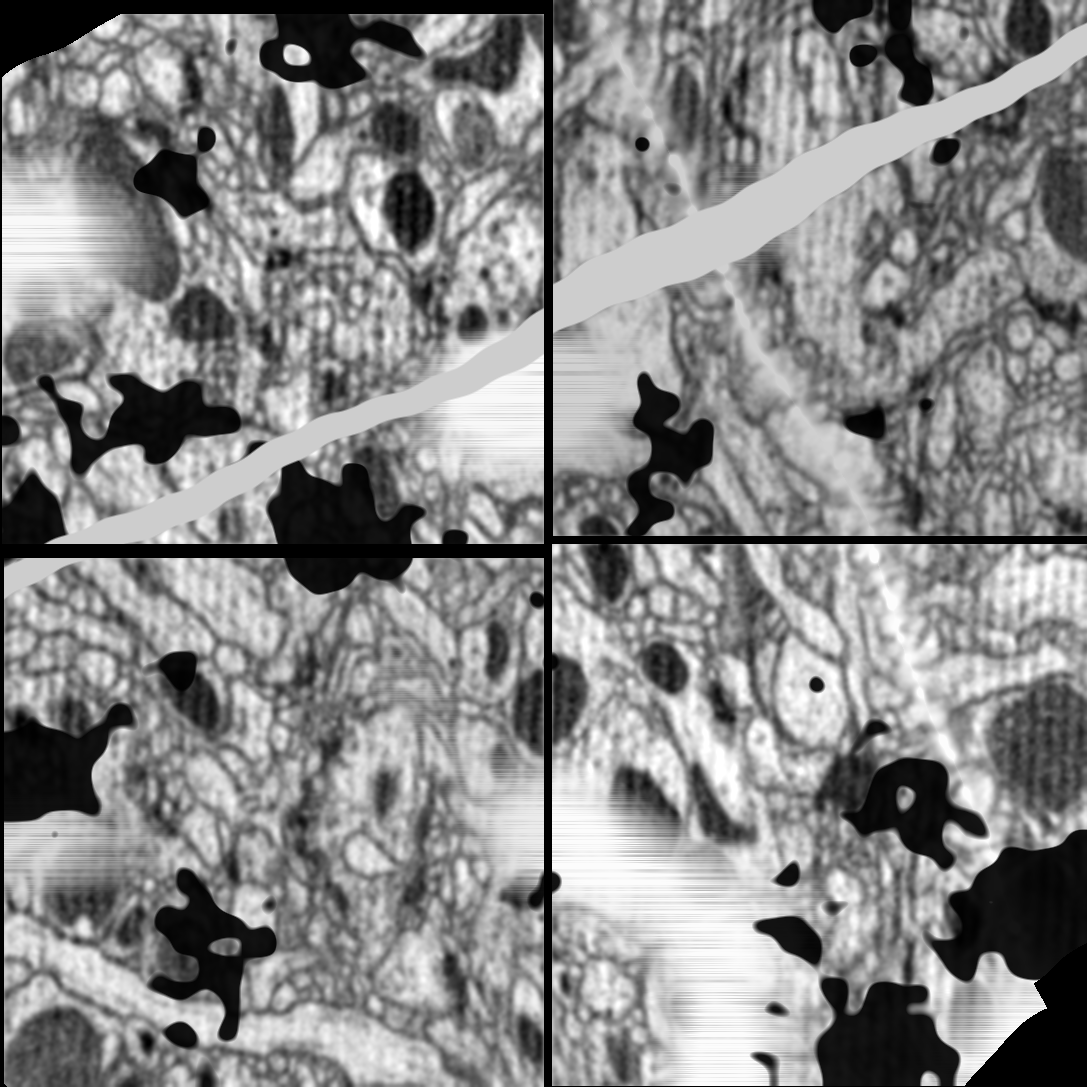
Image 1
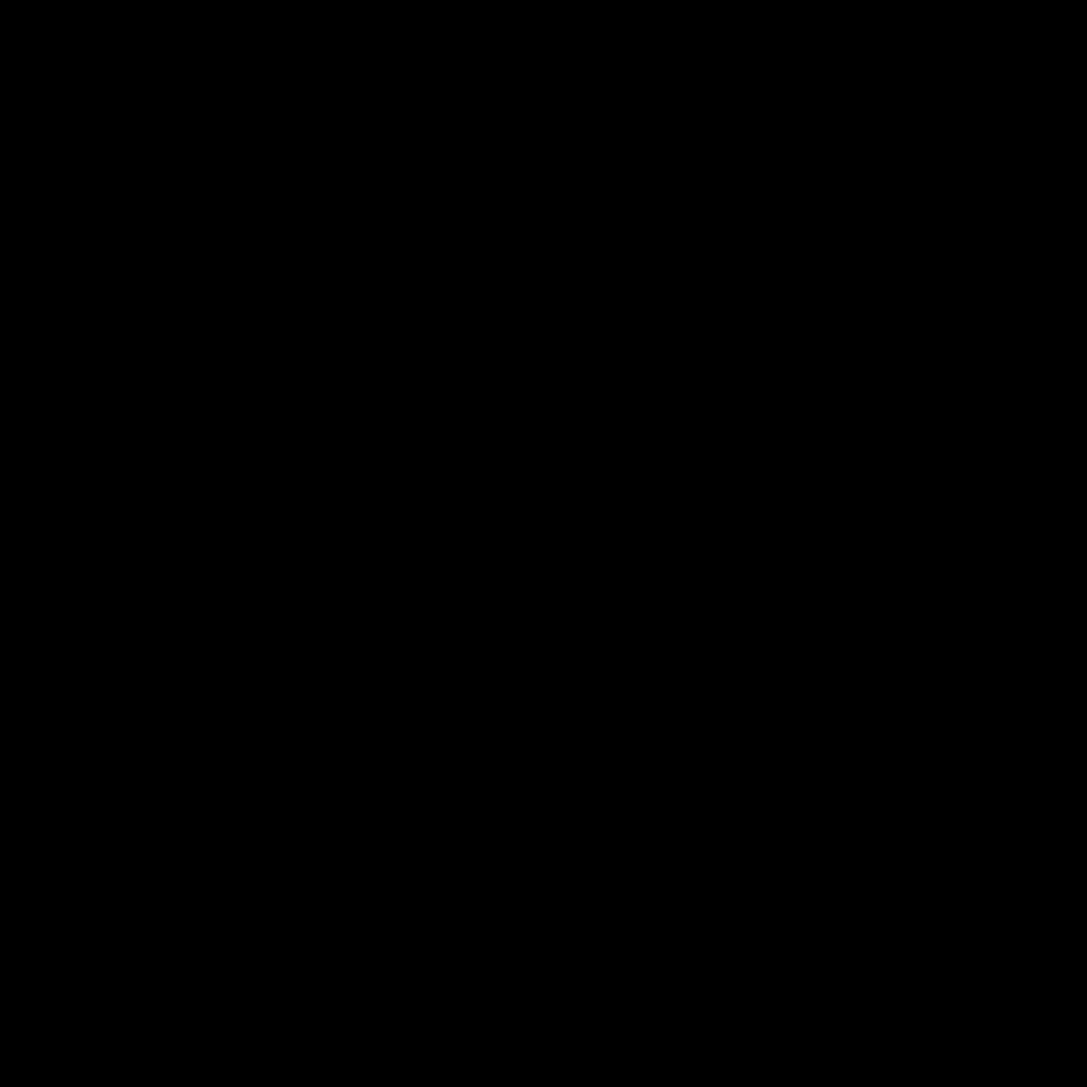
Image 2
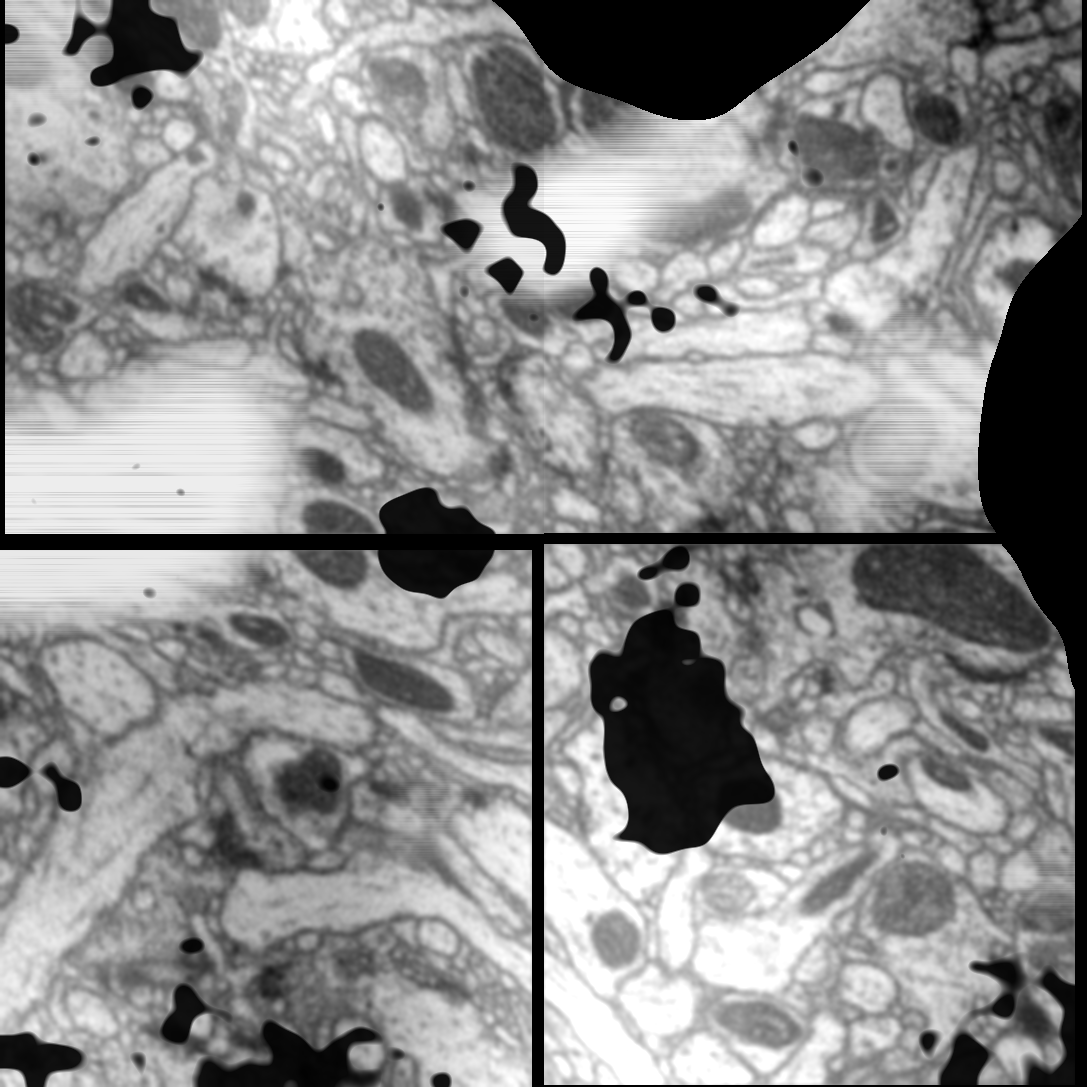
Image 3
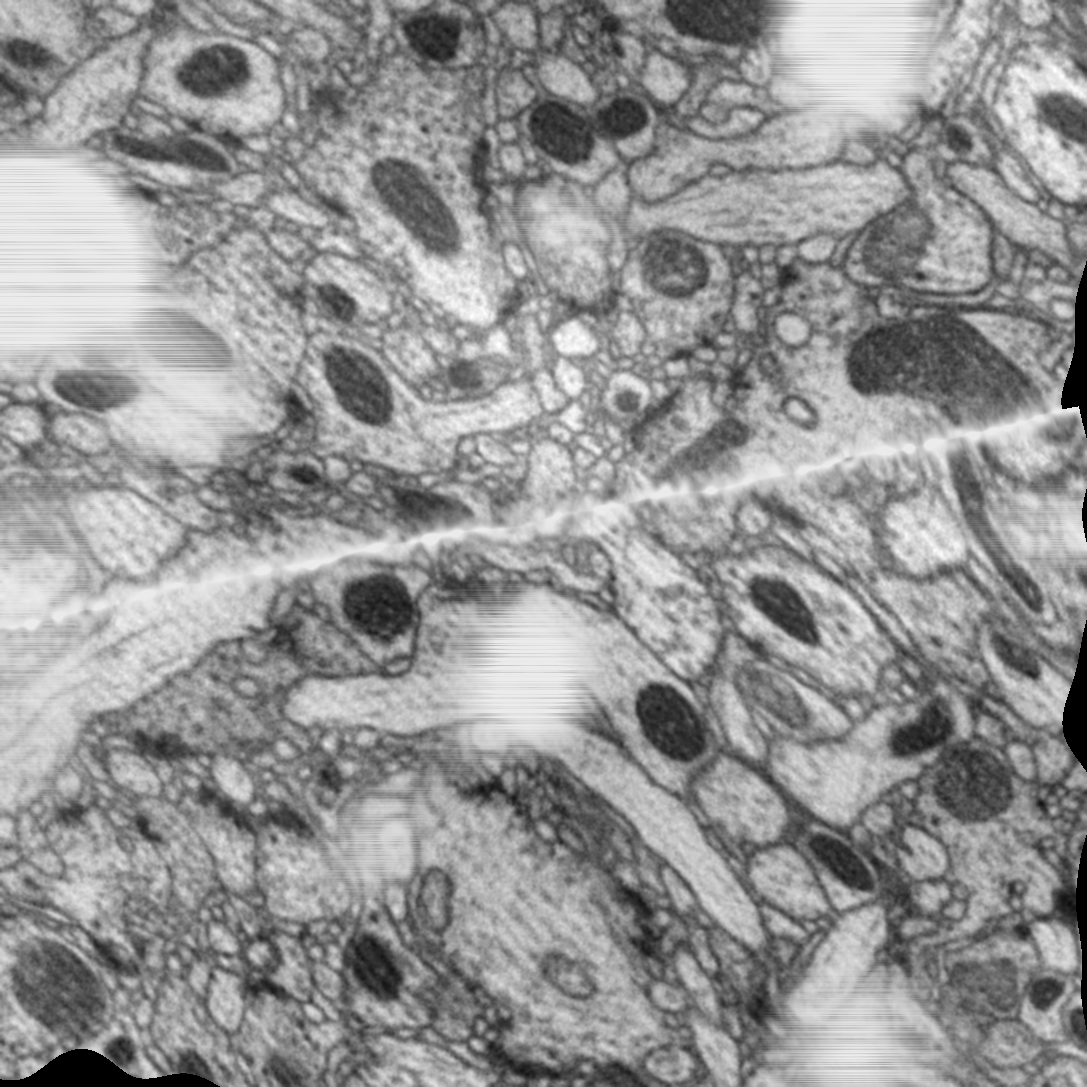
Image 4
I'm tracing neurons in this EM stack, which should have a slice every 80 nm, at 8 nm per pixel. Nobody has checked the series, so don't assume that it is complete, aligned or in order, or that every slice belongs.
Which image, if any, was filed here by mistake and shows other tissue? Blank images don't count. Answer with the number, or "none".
none

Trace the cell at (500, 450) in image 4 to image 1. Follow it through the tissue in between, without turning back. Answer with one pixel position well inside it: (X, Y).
(482, 507)

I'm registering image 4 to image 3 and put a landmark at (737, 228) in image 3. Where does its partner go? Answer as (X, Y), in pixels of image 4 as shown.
(767, 20)

